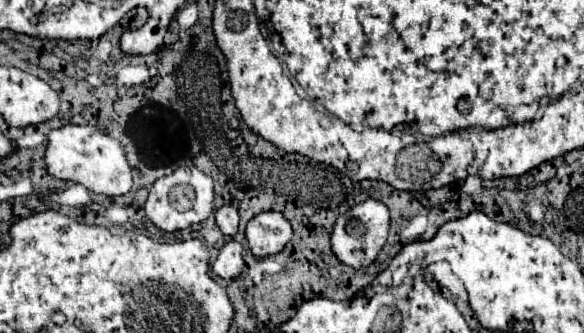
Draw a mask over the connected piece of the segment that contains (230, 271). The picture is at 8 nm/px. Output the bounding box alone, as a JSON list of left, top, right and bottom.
[212,240,244,280]

